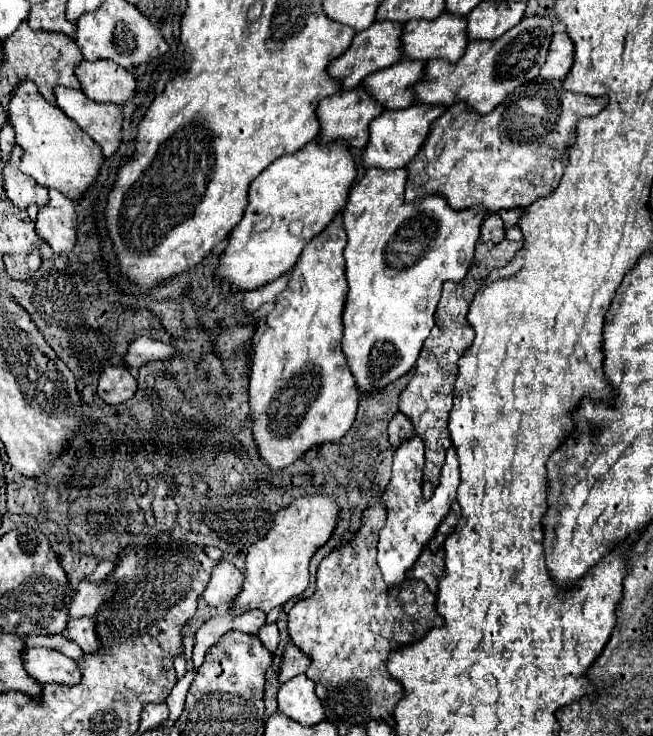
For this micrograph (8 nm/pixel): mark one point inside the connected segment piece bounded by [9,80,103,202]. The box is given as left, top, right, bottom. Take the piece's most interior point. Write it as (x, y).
(56, 153)

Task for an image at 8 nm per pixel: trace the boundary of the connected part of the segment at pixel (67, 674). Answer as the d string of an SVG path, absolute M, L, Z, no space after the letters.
M27 648L23 652L27 672L41 684L67 684L81 682L81 670L75 660L49 648Z

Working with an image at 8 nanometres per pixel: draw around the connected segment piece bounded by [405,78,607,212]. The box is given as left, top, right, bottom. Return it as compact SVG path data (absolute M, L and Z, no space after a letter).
M535 78L519 86L509 98L499 104L489 114L475 114L469 106L455 104L449 106L433 124L427 140L423 142L419 154L407 164L409 180L405 192L441 194L447 198L453 210L463 210L475 204L483 204L489 212L499 212L501 208L523 208L551 194L565 170L567 150L575 142L575 130L579 118L597 116L607 106L607 96L585 96L577 92L563 90L561 80Z

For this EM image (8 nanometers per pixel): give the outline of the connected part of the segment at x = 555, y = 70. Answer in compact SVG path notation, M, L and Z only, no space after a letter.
M565 32L555 34L551 40L547 62L541 68L541 74L565 74L567 76L573 66L573 52L575 52L573 40Z

